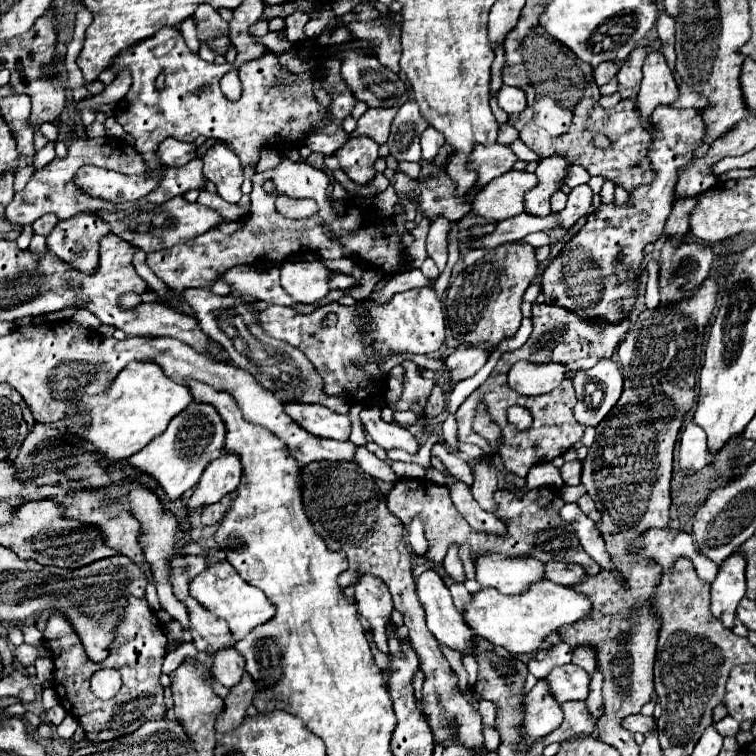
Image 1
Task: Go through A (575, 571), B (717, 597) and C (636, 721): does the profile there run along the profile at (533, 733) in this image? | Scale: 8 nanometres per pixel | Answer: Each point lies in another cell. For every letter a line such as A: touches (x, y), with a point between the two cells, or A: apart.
A: apart
B: apart
C: apart

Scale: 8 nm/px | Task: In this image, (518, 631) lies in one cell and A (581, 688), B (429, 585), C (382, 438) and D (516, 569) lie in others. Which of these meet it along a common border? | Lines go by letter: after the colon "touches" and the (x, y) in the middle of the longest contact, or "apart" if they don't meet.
A: apart
B: touches (468, 624)
C: apart
D: touches (512, 593)

